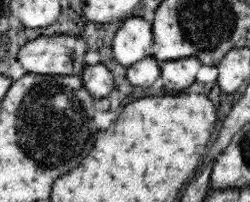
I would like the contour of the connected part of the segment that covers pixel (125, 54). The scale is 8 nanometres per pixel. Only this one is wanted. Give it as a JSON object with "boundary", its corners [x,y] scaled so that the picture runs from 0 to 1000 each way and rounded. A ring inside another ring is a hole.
{"boundary":[[[516,89],[452,183],[448,248],[460,297],[520,332],[556,297],[604,282],[612,203],[608,109],[572,89]]]}

